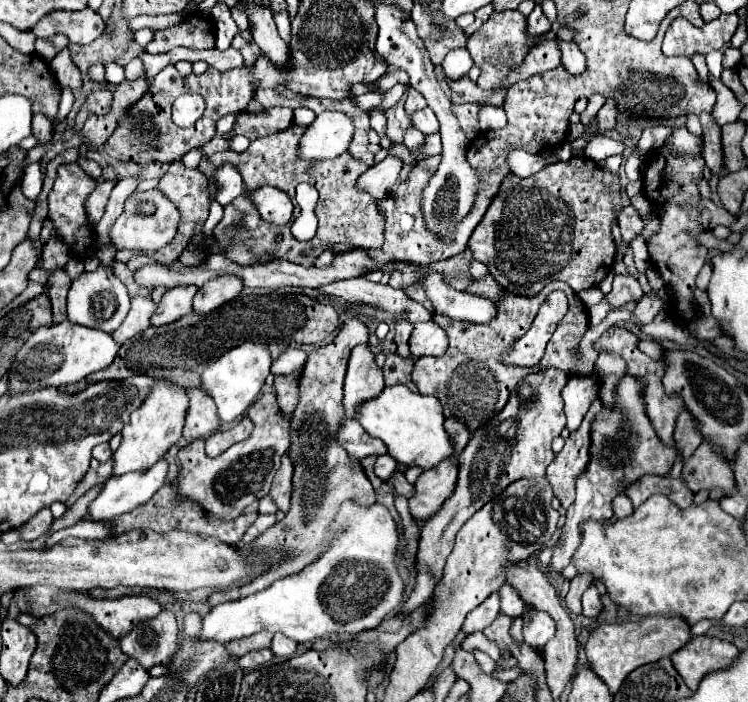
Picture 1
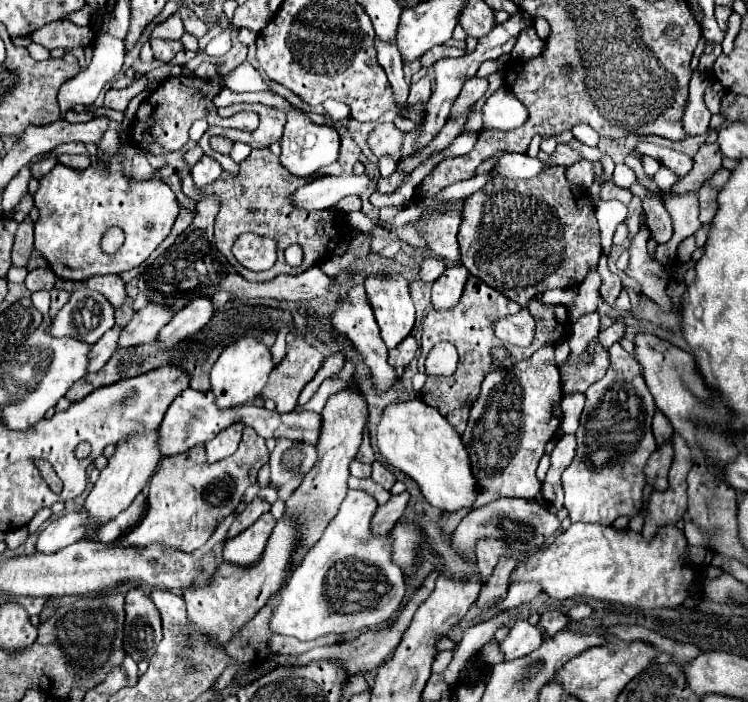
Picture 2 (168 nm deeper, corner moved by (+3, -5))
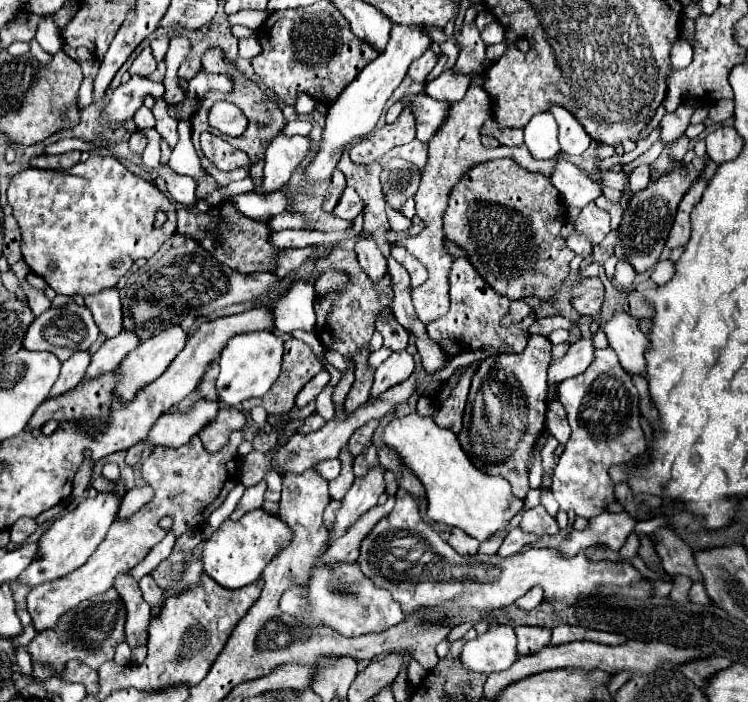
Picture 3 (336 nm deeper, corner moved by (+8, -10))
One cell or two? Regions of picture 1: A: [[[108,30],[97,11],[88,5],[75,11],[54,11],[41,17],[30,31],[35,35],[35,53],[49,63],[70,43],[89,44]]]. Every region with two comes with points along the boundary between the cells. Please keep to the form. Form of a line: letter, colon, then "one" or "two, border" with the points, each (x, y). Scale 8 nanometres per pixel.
A: two, border (36, 39), (55, 33), (62, 33), (70, 42)

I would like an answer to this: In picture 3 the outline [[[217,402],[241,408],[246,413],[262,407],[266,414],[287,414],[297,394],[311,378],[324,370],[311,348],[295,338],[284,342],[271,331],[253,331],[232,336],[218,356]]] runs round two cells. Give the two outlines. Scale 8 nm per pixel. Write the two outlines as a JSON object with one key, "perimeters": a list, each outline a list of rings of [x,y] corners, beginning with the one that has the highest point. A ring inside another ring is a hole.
{"perimeters":[[[[253,331],[232,336],[218,356],[217,402],[241,408],[248,398],[262,397],[277,381],[284,354],[284,340],[271,331]]],[[[295,338],[284,342],[282,366],[277,381],[262,397],[248,398],[241,405],[246,413],[262,407],[266,414],[287,414],[295,406],[297,394],[311,378],[324,370],[311,348]]]]}

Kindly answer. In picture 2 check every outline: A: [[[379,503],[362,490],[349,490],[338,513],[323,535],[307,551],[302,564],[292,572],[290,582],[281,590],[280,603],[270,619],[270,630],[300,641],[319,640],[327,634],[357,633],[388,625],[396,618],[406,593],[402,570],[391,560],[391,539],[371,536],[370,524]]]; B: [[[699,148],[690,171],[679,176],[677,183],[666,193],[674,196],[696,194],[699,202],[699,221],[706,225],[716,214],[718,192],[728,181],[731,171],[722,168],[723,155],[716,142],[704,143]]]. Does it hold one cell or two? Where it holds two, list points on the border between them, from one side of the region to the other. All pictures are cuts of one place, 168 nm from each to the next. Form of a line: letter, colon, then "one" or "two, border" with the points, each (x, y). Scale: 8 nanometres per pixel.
A: one
B: two, border (721, 168), (718, 168), (694, 193)

